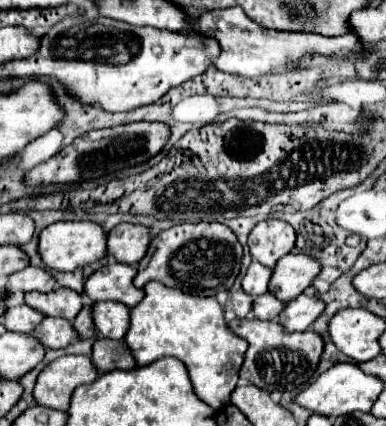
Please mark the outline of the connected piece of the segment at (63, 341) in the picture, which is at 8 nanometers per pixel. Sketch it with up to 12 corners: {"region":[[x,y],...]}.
{"region":[[45,317],[31,333],[45,349],[63,349],[75,337],[69,321]]}

